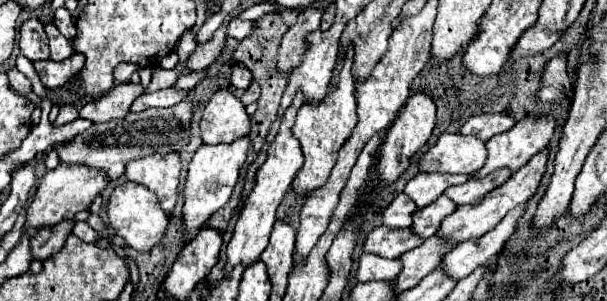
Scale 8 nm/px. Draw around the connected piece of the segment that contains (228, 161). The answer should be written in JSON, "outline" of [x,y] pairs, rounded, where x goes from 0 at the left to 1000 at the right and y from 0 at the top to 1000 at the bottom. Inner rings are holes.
{"outline":[[[400,452],[390,458],[381,478],[334,478],[325,492],[325,505],[318,512],[315,538],[311,538],[311,571],[308,571],[308,598],[305,598],[305,625],[301,625],[301,784],[311,791],[318,771],[331,764],[338,751],[338,738],[348,724],[351,704],[357,704],[364,684],[374,678],[390,591],[394,591],[394,565],[407,532],[407,505],[414,492],[414,458]]]}

